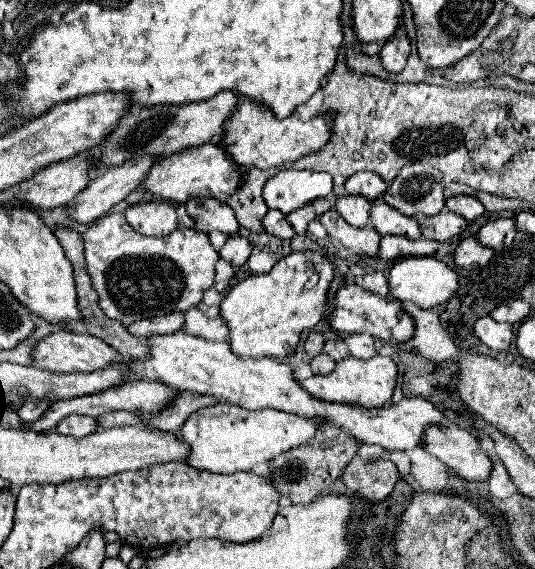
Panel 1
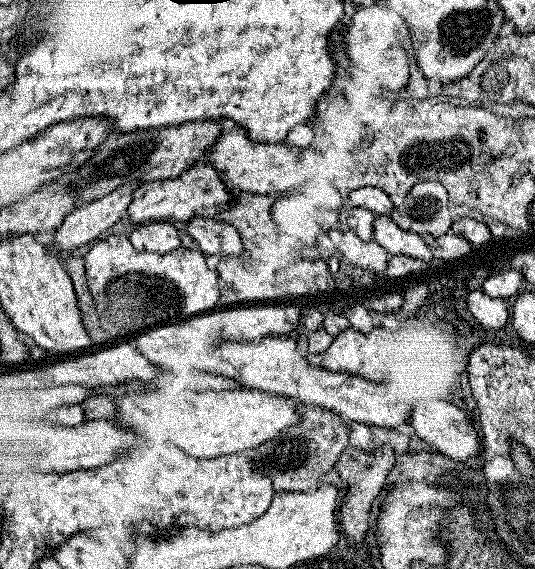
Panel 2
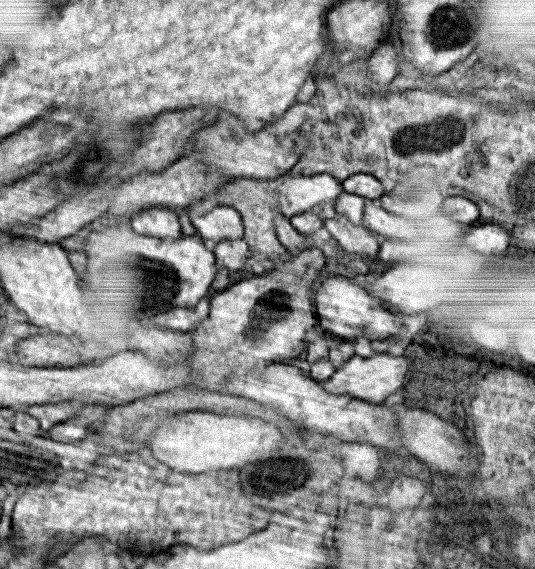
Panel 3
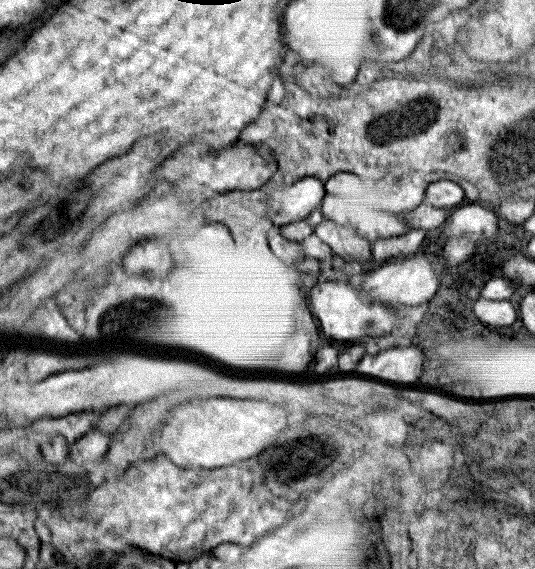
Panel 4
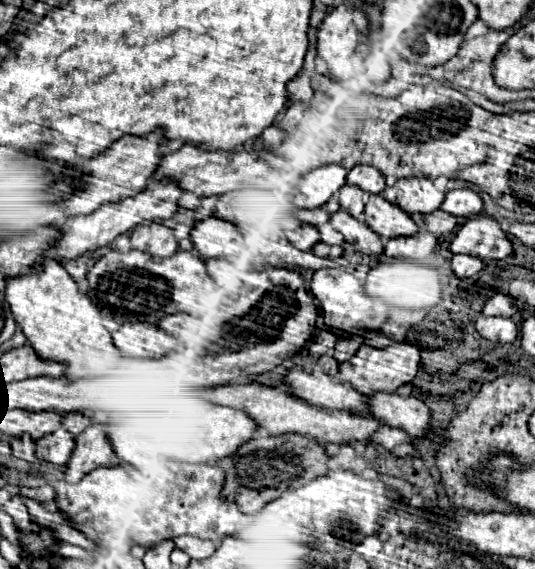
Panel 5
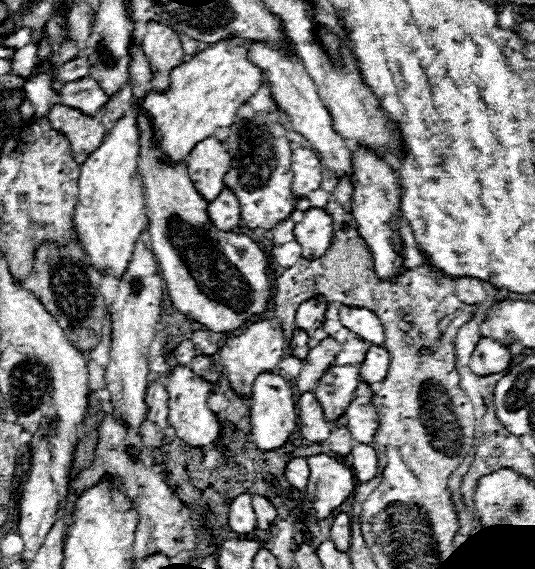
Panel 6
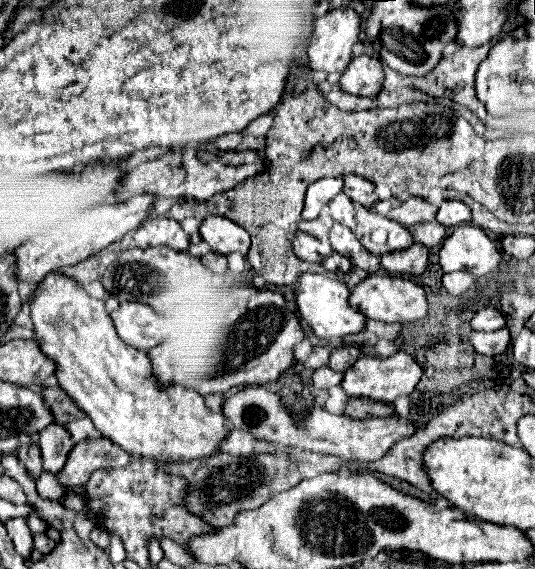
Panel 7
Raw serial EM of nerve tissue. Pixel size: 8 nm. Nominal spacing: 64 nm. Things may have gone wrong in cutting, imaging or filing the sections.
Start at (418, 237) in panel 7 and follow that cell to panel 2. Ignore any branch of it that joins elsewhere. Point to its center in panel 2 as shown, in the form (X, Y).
(451, 249)

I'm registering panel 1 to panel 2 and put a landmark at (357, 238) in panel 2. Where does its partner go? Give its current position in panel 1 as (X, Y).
(350, 224)

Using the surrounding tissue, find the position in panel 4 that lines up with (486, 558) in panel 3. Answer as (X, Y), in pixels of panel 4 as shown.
(527, 508)

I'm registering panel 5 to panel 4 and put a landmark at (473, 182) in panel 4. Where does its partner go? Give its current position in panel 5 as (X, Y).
(494, 195)

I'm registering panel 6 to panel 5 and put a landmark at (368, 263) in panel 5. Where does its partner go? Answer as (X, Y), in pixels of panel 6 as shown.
(292, 378)

